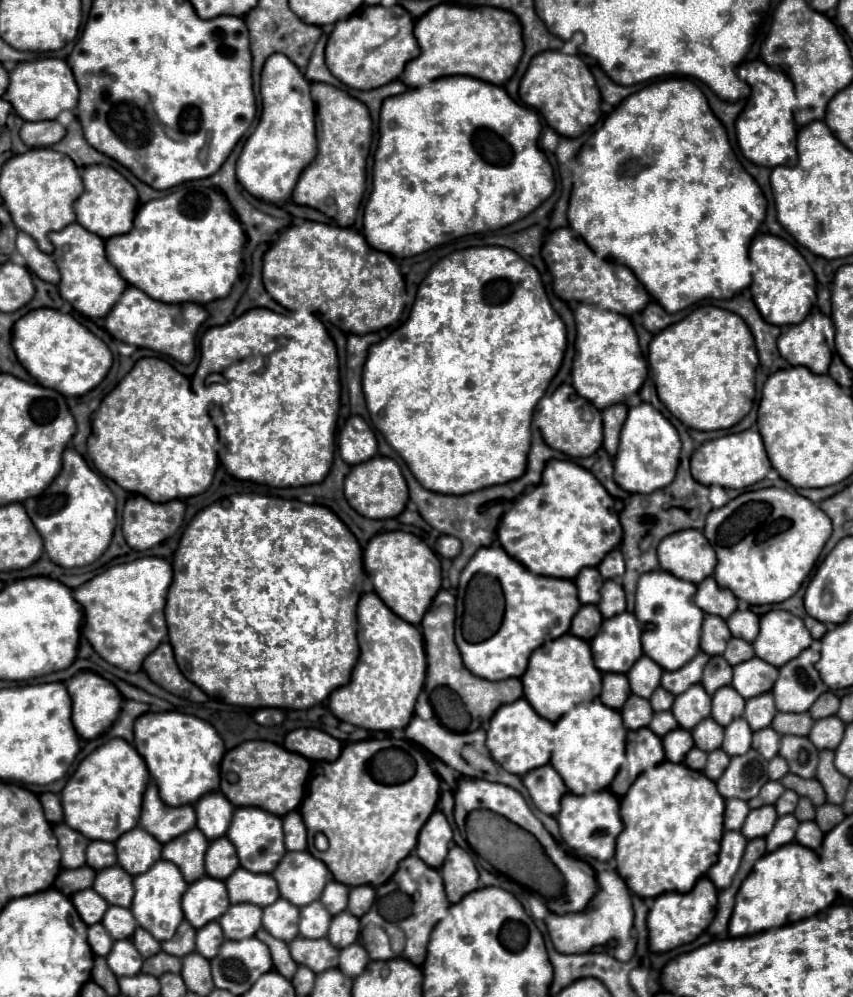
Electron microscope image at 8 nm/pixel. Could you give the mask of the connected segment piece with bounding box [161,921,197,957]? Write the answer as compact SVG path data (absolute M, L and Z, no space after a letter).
M183 921L181 927L177 929L177 935L173 939L169 939L169 941L163 941L161 949L165 953L169 953L169 955L185 957L185 955L195 951L195 933L197 931L187 921Z

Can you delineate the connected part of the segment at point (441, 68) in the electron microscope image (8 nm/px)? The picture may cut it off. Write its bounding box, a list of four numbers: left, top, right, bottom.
[401,3,523,87]

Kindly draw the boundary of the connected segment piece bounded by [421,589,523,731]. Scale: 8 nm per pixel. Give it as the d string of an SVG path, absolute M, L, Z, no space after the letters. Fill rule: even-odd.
M441 589L437 593L437 597L433 599L429 611L425 613L425 619L421 621L421 629L423 629L423 639L425 639L425 653L427 653L427 681L425 681L425 689L435 689L435 687L451 687L461 701L465 703L467 711L471 713L471 731L485 727L491 719L491 715L505 703L513 703L517 699L523 697L523 687L521 681L511 677L505 681L487 681L481 677L475 677L467 667L463 667L459 649L454 638L454 622L455 622L455 597Z

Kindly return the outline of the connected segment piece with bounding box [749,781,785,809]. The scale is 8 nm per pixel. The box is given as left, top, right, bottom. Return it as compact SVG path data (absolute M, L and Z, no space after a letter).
M767 781L765 787L761 787L759 795L749 801L749 807L757 809L763 805L775 805L775 801L783 795L783 791L785 791L785 787L779 781Z

